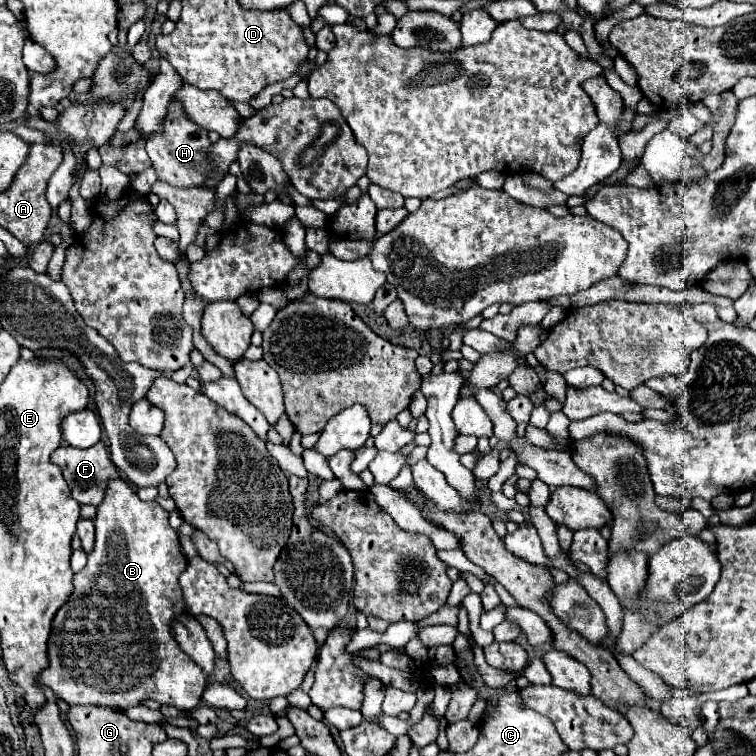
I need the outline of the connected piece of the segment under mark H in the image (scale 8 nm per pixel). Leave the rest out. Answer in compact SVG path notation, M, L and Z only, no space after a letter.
M177 101L169 103L169 111L163 123L163 131L153 135L147 141L147 155L153 161L153 167L157 171L157 177L169 185L175 187L199 187L205 179L207 179L207 171L209 171L209 161L207 161L207 151L209 151L209 139L207 139L207 131L201 129L197 123L189 121L181 109L181 105L177 105Z

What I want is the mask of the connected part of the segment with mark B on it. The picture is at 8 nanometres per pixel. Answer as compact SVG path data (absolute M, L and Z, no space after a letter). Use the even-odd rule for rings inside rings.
M123 477L111 479L95 517L97 541L87 565L75 573L75 591L57 611L49 637L49 667L41 681L69 705L99 705L127 709L153 699L161 705L191 711L199 705L207 677L189 655L181 651L169 631L169 623L183 613L179 575L187 567L179 537L169 525L169 513L157 501L141 501Z

